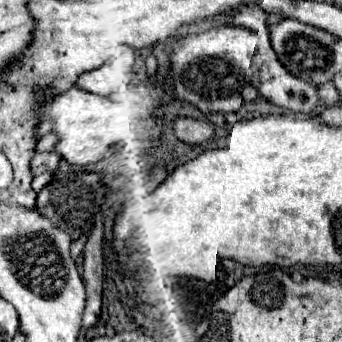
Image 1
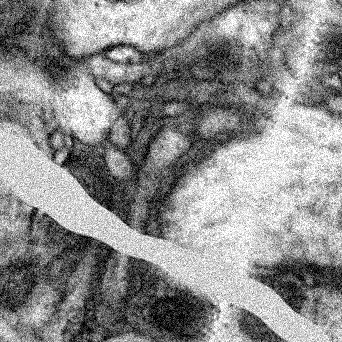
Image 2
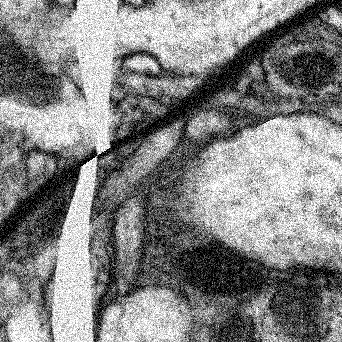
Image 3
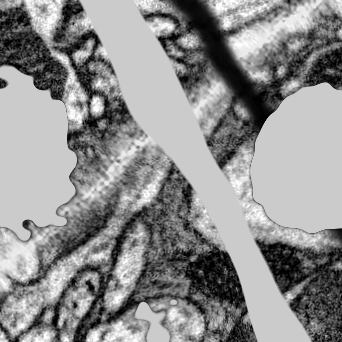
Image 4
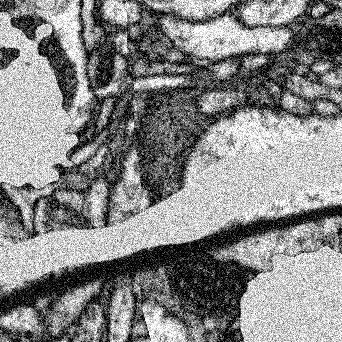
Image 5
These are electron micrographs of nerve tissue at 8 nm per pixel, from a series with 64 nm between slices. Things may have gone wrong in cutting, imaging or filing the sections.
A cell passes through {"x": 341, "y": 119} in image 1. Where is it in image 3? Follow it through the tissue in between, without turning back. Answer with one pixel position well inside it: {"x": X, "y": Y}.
{"x": 336, "y": 112}

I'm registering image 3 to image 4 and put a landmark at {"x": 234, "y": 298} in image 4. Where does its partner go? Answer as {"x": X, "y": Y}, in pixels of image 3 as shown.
{"x": 233, "y": 292}

